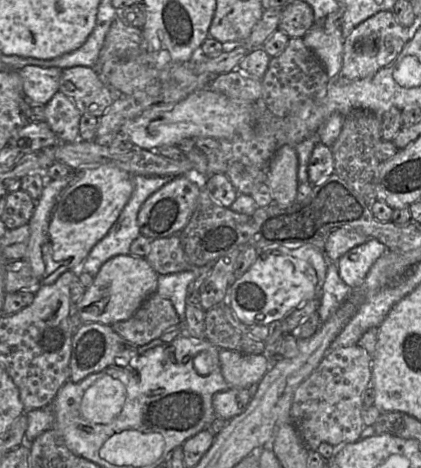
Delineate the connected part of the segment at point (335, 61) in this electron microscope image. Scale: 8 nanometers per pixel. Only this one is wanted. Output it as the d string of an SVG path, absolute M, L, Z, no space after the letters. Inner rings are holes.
M321 24L314 25L303 36L304 44L316 54L331 80L342 68L344 40L341 29L327 32Z

